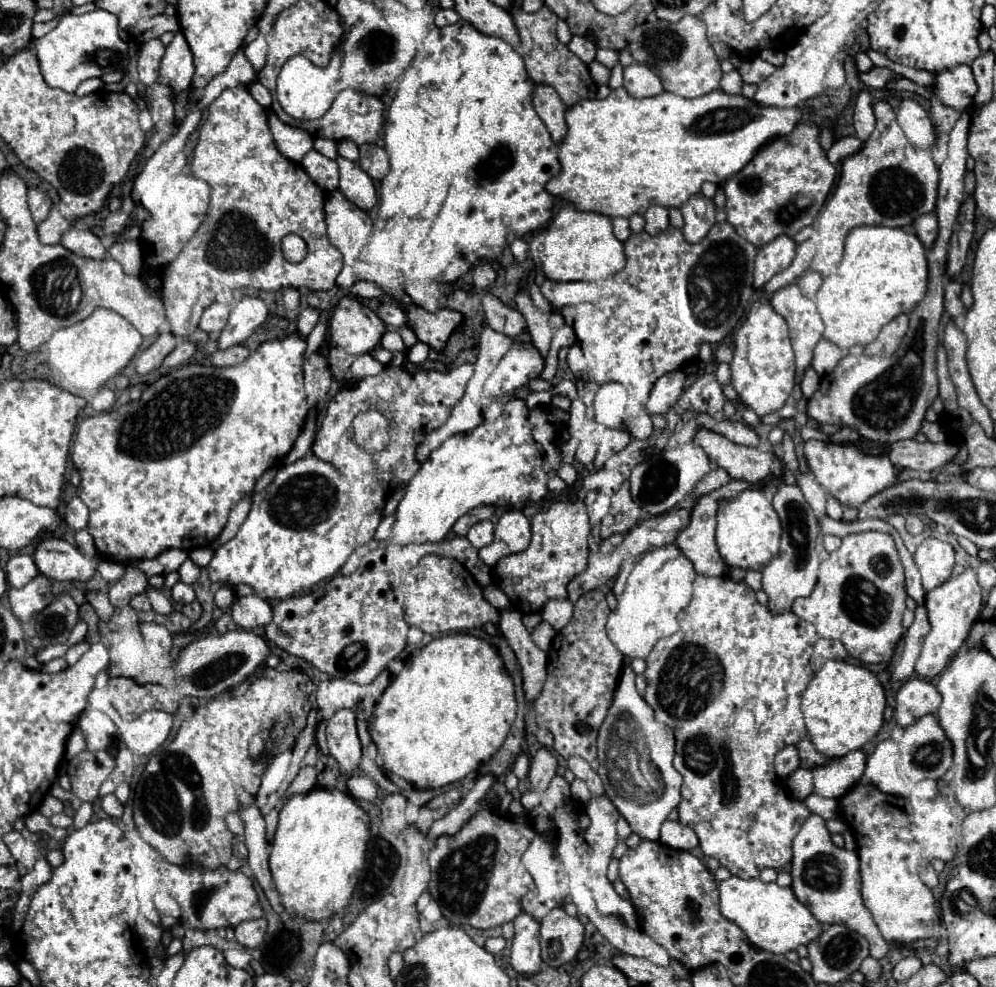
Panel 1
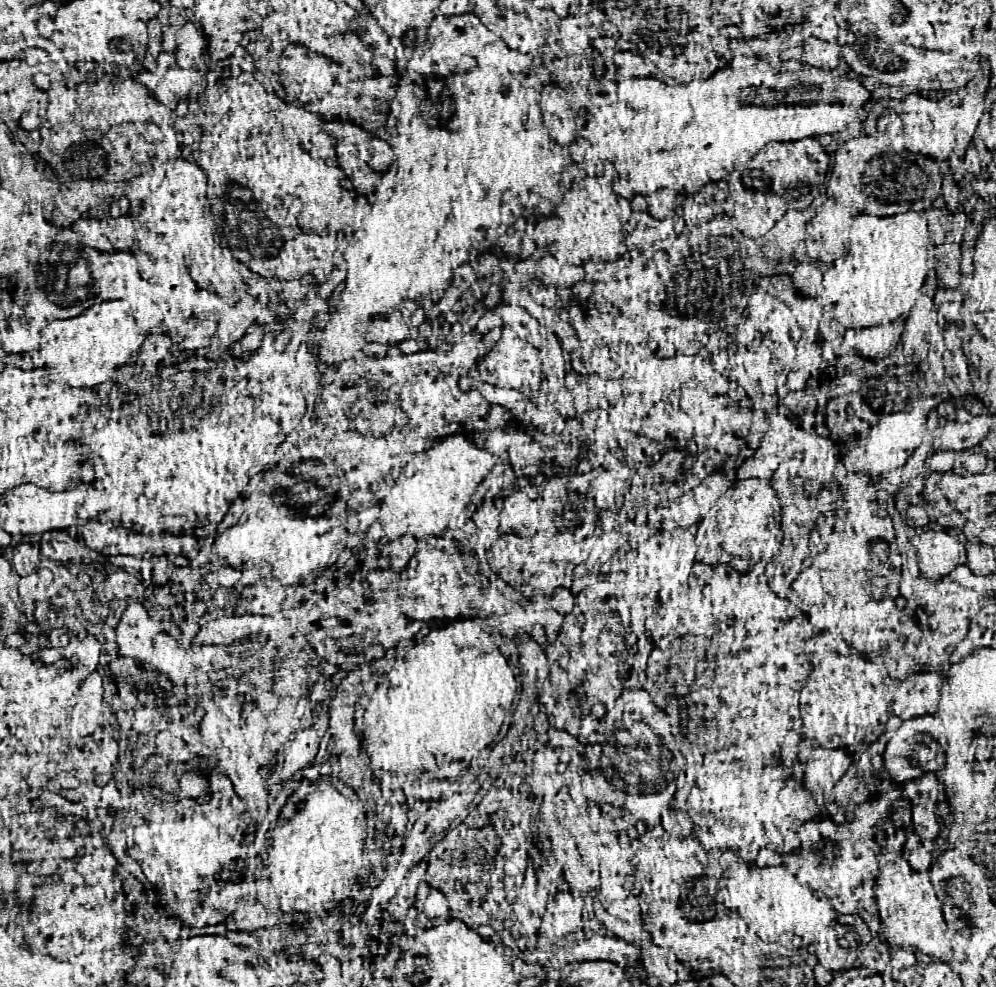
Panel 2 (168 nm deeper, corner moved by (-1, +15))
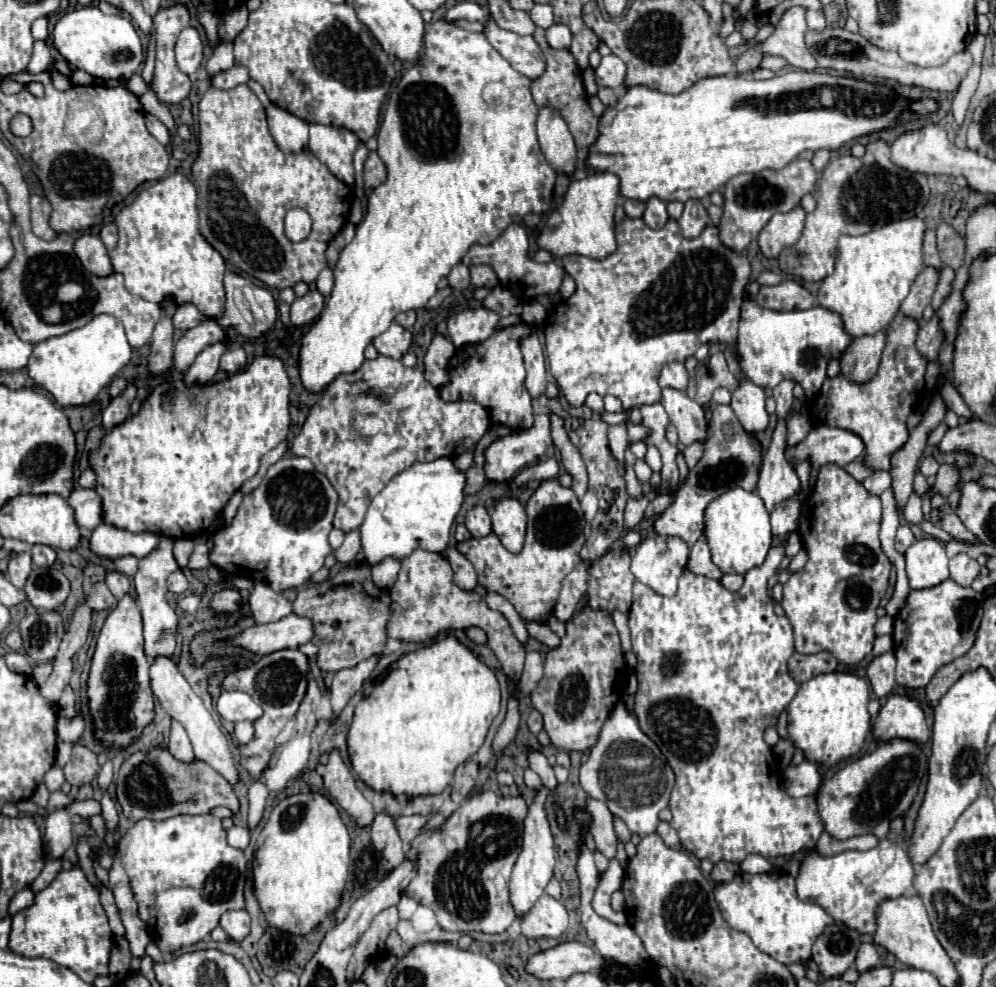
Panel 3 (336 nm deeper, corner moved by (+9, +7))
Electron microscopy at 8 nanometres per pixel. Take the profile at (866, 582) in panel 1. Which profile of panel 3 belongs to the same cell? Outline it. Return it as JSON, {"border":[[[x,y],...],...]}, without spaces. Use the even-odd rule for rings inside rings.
{"border":[[[827,464],[821,468],[819,472],[819,478],[815,482],[815,488],[813,492],[807,496],[807,500],[803,502],[801,506],[801,516],[799,516],[799,534],[803,536],[803,542],[805,542],[805,548],[809,552],[809,560],[807,564],[795,572],[789,582],[783,586],[783,600],[781,600],[781,606],[785,610],[785,616],[789,618],[791,626],[793,626],[793,632],[795,632],[795,650],[799,654],[817,654],[821,650],[827,650],[831,652],[841,664],[857,664],[865,659],[866,656],[871,654],[873,650],[873,644],[875,644],[875,622],[877,622],[877,606],[881,602],[881,598],[885,596],[887,592],[887,584],[889,584],[889,574],[891,574],[891,562],[889,558],[885,556],[885,552],[881,550],[881,542],[879,542],[879,522],[881,522],[881,500],[879,496],[873,496],[869,494],[857,480],[853,480],[841,466],[835,466],[835,464]]]}

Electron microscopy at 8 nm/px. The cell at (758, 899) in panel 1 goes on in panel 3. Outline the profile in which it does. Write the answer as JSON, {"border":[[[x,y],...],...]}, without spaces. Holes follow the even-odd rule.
{"border":[[[783,872],[737,874],[731,882],[715,886],[715,900],[721,916],[733,930],[747,934],[753,944],[781,964],[805,962],[811,956],[815,938],[833,924],[833,918],[817,904],[801,902],[795,894],[795,878]]]}

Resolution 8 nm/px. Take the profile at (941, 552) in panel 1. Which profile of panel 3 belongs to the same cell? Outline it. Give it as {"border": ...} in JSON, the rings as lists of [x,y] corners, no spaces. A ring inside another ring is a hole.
{"border":[[[935,538],[917,540],[905,552],[907,576],[911,588],[931,588],[949,578],[949,558],[943,542]]]}

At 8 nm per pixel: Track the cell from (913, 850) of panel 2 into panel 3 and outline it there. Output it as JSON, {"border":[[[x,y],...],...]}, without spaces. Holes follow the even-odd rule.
{"border":[[[881,840],[873,850],[847,850],[835,856],[821,856],[817,850],[801,860],[797,874],[797,896],[805,902],[821,906],[829,916],[859,934],[875,932],[875,910],[885,898],[903,896],[913,884],[915,870],[907,848],[891,840]]]}

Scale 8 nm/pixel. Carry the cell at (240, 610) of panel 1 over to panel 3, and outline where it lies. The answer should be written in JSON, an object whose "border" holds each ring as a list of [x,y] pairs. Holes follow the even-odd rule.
{"border":[[[255,584],[255,588],[249,594],[249,608],[257,624],[281,620],[283,616],[293,612],[291,602],[283,598],[283,594],[275,592],[269,584]]]}

